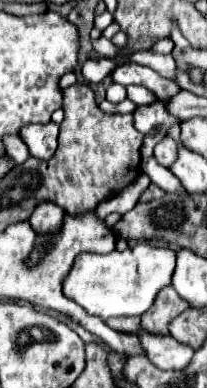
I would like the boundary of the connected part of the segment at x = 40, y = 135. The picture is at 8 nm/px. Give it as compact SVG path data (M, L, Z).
M47 123L47 125L25 125L19 129L19 137L29 149L31 157L37 159L51 159L55 149L57 149L57 135L59 135L59 125L57 123Z

